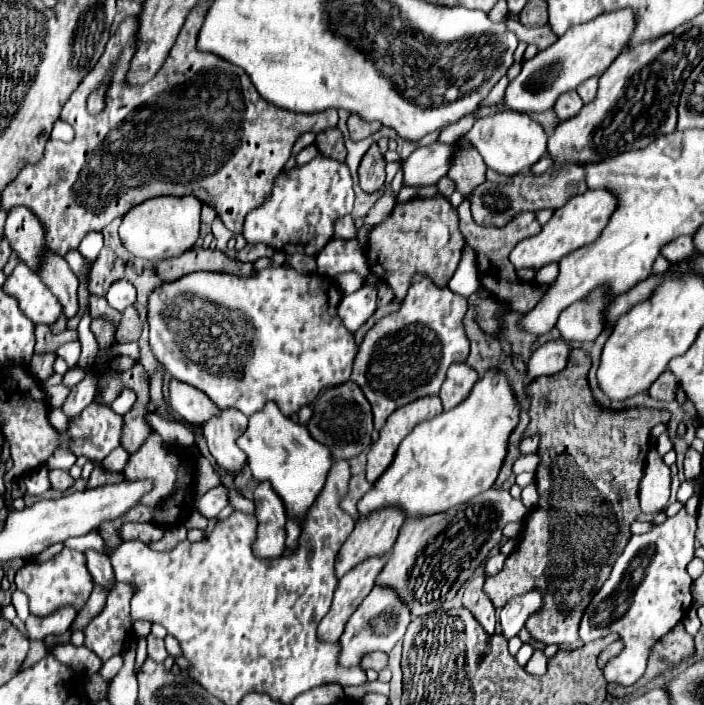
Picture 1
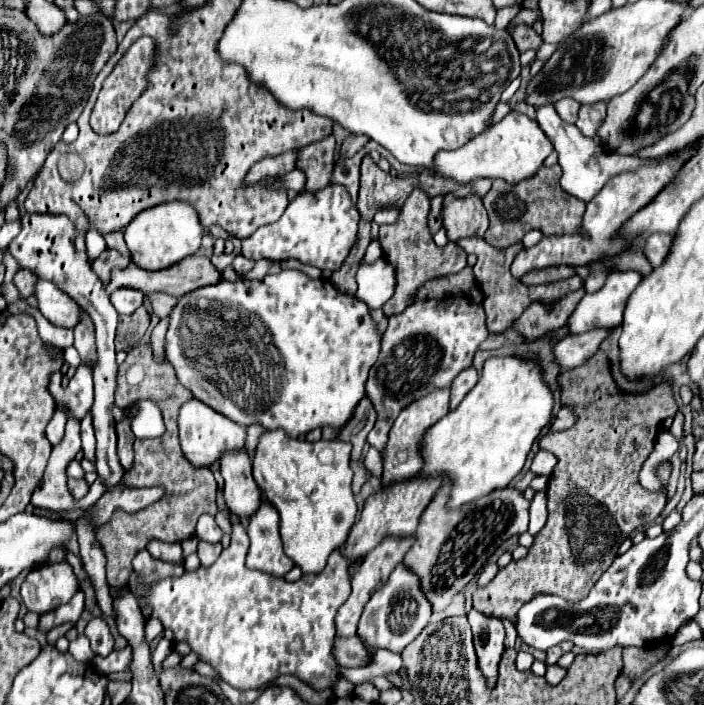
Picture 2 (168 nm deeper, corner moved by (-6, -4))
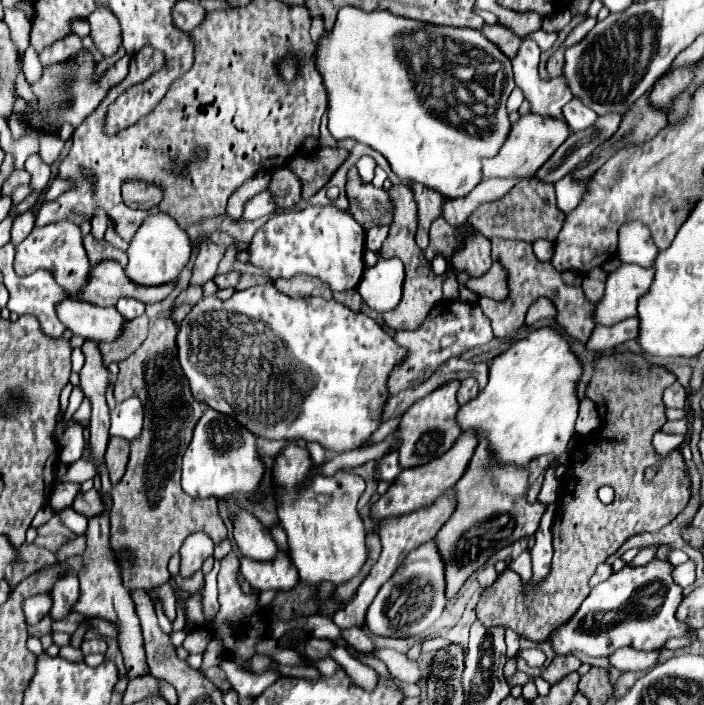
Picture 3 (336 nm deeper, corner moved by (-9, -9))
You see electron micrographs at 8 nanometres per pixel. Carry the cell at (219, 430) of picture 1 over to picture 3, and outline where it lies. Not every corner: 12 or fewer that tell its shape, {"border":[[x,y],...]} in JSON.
{"border":[[239,510],[233,538],[243,556],[273,560],[271,532],[249,510]]}

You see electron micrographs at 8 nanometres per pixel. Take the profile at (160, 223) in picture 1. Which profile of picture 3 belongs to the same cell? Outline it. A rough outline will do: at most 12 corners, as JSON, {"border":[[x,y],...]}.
{"border":[[149,212],[127,248],[125,274],[167,284],[191,258],[189,234]]}

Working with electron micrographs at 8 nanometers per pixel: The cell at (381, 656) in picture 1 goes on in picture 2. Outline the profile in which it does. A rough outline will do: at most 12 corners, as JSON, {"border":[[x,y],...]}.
{"border":[[334,637],[332,655],[342,667],[362,667],[370,653],[360,639]]}

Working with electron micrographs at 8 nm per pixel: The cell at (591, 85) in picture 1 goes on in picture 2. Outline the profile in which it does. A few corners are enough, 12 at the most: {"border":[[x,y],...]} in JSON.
{"border":[[606,103],[582,105],[576,127],[596,137],[606,117]]}

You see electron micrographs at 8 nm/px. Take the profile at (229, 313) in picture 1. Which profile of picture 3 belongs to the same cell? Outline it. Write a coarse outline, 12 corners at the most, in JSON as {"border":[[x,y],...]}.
{"border":[[273,282],[201,298],[195,400],[335,452],[377,430],[405,348]]}

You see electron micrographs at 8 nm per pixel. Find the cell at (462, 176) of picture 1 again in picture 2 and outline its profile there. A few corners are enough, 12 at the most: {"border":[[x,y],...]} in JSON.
{"border":[[446,195],[442,223],[450,243],[482,239],[488,215],[478,195]]}

